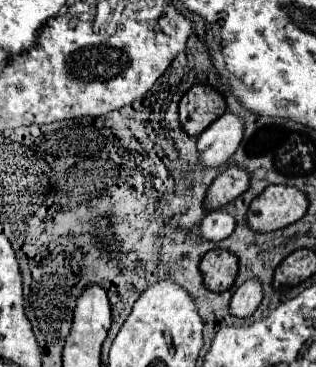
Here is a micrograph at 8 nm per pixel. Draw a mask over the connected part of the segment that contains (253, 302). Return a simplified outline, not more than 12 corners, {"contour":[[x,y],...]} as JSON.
{"contour":[[259,279],[243,283],[231,299],[231,313],[249,317],[263,299]]}

